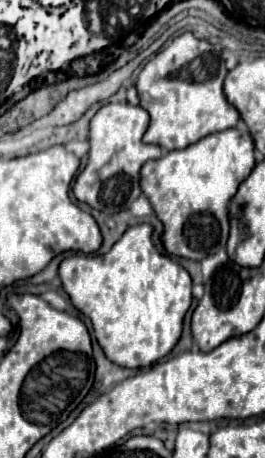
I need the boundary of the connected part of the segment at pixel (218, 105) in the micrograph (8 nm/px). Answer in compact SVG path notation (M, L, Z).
M192 32L174 38L170 46L160 50L144 66L136 82L140 106L150 114L150 128L144 134L144 142L158 144L170 152L186 148L212 132L236 128L240 114L222 90L226 74L226 64L214 44L198 40Z

